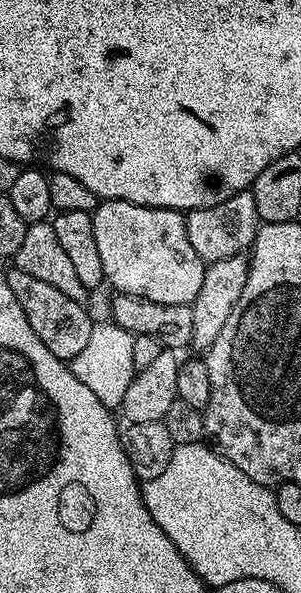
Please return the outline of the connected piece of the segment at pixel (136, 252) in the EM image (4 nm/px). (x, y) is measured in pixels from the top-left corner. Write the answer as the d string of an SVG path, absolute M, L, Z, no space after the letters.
M108 199L99 202L92 214L96 249L100 252L100 262L104 264L105 282L111 283L115 292L156 301L160 305L194 302L204 282L207 264L188 242L183 212Z

